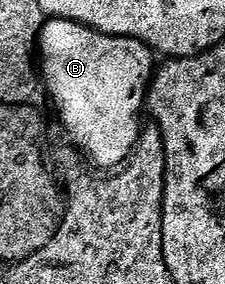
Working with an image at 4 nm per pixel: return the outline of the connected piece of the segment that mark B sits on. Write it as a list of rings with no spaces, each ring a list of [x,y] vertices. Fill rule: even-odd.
[[[54,18],[44,23],[37,48],[41,53],[41,75],[50,99],[56,105],[63,104],[57,112],[63,115],[61,124],[66,135],[96,169],[115,170],[126,164],[139,142],[139,115],[144,115],[147,94],[157,71],[156,53],[139,40],[110,36],[72,20]]]

